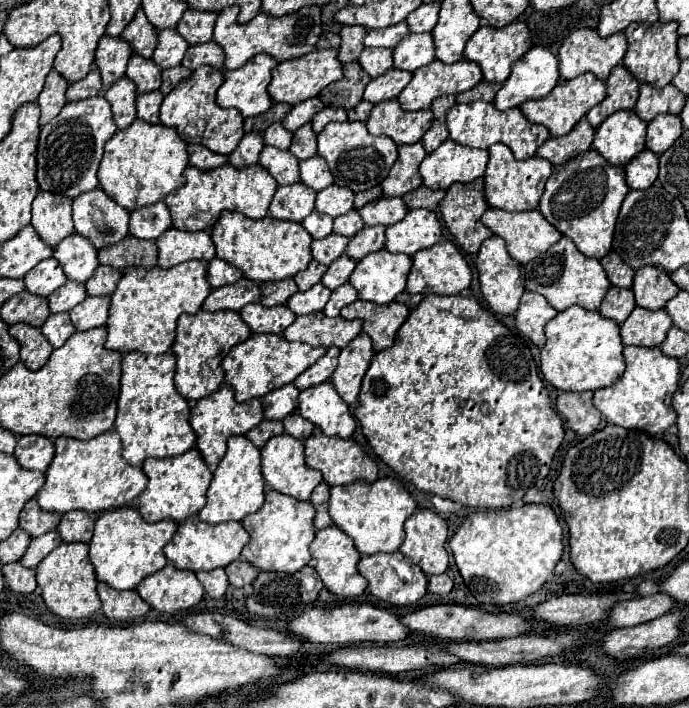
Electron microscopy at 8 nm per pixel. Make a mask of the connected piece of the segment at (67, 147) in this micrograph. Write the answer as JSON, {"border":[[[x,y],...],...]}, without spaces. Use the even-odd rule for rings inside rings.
{"border":[[[103,96],[65,104],[63,110],[41,128],[37,146],[37,184],[43,192],[75,198],[83,192],[99,188],[97,170],[103,158],[105,142],[117,132],[111,106]]]}

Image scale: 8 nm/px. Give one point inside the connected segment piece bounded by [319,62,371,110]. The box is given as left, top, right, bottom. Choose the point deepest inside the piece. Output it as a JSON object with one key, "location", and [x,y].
{"location":[347,93]}

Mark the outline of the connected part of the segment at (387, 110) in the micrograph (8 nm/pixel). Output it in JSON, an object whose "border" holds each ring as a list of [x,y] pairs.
{"border":[[[387,100],[373,106],[371,116],[365,124],[371,134],[375,136],[385,134],[391,140],[395,140],[397,146],[403,146],[419,142],[421,136],[431,126],[431,120],[433,120],[431,110],[405,112],[399,108],[397,100]]]}

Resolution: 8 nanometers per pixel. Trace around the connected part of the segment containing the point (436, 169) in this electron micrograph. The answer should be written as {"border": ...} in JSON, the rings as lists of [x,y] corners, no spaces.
{"border":[[[445,140],[435,152],[427,154],[419,166],[423,184],[431,190],[447,190],[455,182],[471,182],[485,174],[489,160],[487,150],[461,146]]]}

